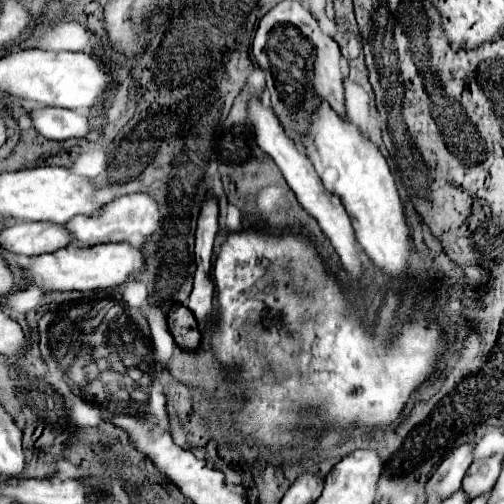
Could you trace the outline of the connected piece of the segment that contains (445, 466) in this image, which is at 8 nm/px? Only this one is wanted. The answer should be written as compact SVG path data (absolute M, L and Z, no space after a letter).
M466 442L462 446L458 446L456 450L452 450L446 460L436 468L436 472L430 476L428 486L432 486L434 490L434 498L438 502L450 498L454 492L460 490L462 486L462 476L466 474L466 470L472 464L472 448L474 444Z

